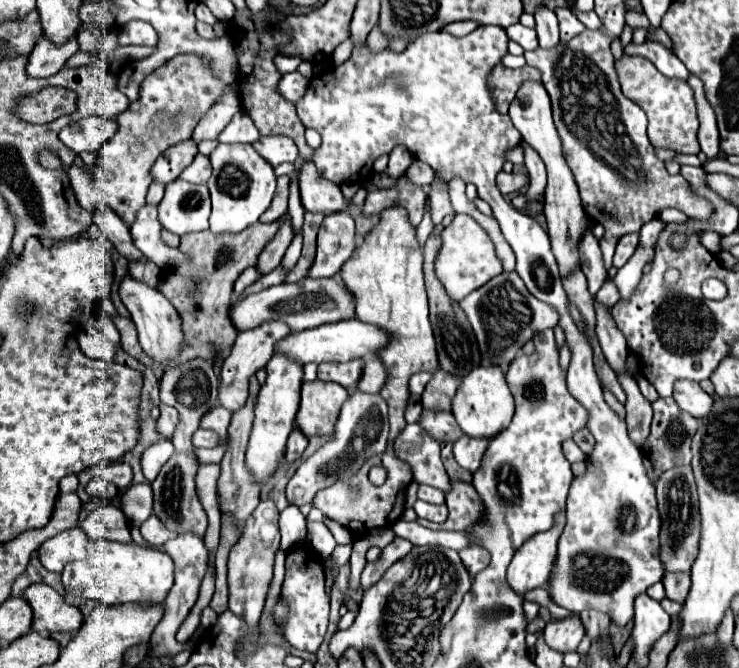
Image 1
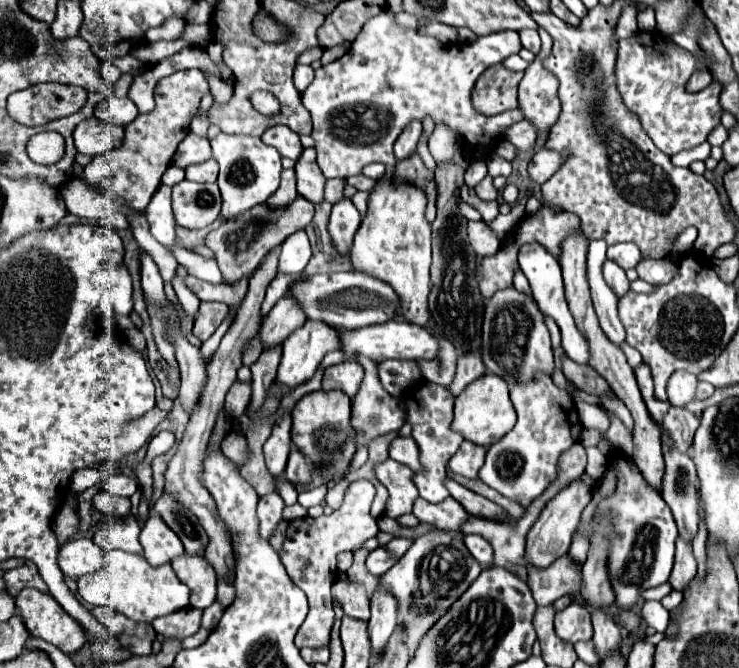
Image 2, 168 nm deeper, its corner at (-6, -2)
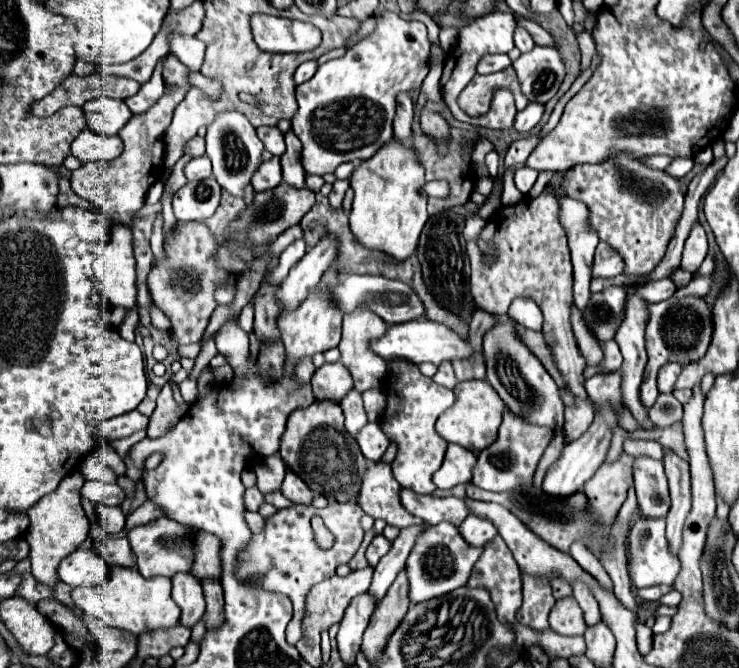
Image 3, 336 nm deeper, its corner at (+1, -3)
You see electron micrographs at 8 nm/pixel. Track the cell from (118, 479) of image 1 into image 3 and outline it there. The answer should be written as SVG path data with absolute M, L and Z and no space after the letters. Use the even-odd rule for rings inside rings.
M85 482L81 488L81 498L103 504L103 506L119 506L125 500L125 492L119 484L105 484L105 482Z

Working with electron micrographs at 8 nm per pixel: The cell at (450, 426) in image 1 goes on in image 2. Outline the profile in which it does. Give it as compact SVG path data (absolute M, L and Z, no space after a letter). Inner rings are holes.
M422 383L404 401L406 401L406 409L408 409L408 421L412 423L412 437L416 439L416 443L420 447L420 459L422 459L422 465L426 467L426 471L422 475L414 477L416 487L418 487L422 499L426 499L430 503L442 503L450 495L446 491L446 487L444 487L446 463L458 451L460 443L464 441L458 431L450 429L452 409L454 409L454 397L442 385Z

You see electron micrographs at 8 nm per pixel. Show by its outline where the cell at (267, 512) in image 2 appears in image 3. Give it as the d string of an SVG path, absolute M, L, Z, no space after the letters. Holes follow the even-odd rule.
M257 486L245 488L245 508L247 508L247 510L257 512L257 510L259 510L259 506L261 506L263 502L265 502L265 500L263 500L263 494L259 492L259 488L257 488Z

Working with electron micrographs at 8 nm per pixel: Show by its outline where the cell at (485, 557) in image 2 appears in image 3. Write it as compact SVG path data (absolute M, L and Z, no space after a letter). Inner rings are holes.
M469 514L463 520L463 524L459 526L459 532L471 546L485 546L489 540L497 536L497 528L493 526L493 522L475 514Z

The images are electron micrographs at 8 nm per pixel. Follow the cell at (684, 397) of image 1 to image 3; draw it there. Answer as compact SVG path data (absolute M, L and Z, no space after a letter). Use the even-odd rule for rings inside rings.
M667 362L659 368L659 374L657 374L657 386L659 386L659 392L667 392L671 394L673 392L673 384L677 380L681 372L681 366L677 362Z

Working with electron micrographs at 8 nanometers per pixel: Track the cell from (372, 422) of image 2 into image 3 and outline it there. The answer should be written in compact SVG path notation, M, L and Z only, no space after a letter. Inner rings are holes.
M359 306L353 312L349 312L349 314L343 316L343 338L339 342L341 362L351 372L351 376L355 380L355 388L359 392L365 392L369 388L379 388L383 384L381 378L387 376L387 362L371 350L371 342L377 340L377 338L381 338L385 332L387 332L387 322L383 322L367 306Z

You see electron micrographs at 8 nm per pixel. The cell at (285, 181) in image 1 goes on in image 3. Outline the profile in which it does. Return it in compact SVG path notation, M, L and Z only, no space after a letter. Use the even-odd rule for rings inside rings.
M273 156L267 162L263 162L257 168L257 172L253 174L253 178L251 178L251 184L253 184L255 192L271 190L271 188L279 186L279 182L281 182L281 164L279 164L277 156Z

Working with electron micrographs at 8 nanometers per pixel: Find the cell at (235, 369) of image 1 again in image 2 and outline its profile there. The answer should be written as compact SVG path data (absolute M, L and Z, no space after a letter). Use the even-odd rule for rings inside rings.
M286 293L262 321L262 327L258 333L262 351L282 345L296 329L304 325L304 321L306 321L306 315L298 307L298 301L290 293Z

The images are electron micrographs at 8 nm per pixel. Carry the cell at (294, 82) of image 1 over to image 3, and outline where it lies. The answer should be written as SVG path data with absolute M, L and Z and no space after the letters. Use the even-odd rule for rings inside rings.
M309 60L309 62L303 62L299 68L297 68L297 72L295 72L295 84L301 84L301 82L307 82L309 78L313 78L315 76L315 72L317 72L317 60Z

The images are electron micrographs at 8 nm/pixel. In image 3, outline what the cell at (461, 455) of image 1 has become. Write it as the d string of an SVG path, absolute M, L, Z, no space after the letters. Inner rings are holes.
M449 444L443 464L439 472L435 472L433 476L433 482L441 490L451 490L457 484L467 484L471 482L471 470L475 464L477 464L477 456L473 452L469 452L463 446Z

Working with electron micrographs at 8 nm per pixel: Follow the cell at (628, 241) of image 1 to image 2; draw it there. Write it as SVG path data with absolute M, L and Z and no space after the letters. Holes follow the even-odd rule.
M620 243L614 247L608 247L608 257L614 263L618 263L624 271L638 265L638 255L640 255L640 249L636 243Z

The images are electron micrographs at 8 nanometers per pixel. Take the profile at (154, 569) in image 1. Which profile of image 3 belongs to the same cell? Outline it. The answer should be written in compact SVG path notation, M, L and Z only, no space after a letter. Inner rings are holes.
M109 566L105 584L95 588L73 588L71 596L77 608L85 614L99 618L109 628L119 628L139 636L141 632L151 632L159 628L173 628L179 622L179 606L171 598L171 580L167 578L143 578L137 568Z

